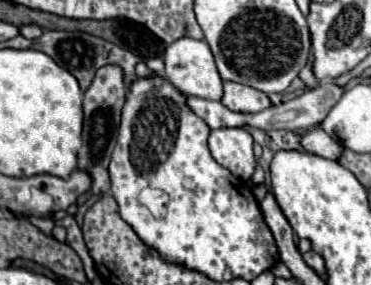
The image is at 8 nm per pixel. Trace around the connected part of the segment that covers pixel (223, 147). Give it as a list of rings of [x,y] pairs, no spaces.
[[[219,128],[209,136],[211,156],[241,180],[249,180],[255,172],[253,138],[245,128]]]

